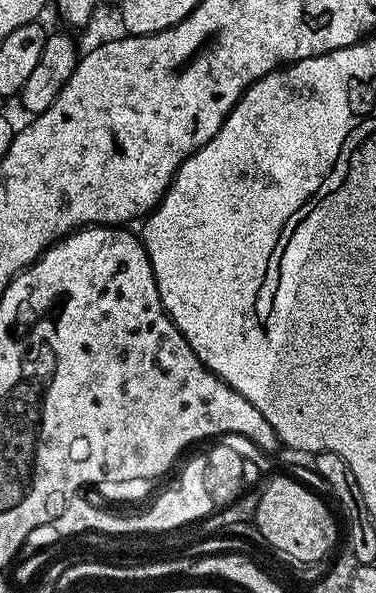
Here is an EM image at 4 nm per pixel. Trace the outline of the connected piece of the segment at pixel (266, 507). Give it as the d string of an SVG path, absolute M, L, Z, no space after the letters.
M280 476L262 488L254 523L265 545L300 564L312 564L337 547L337 517L335 520L331 510L306 485L288 476Z

